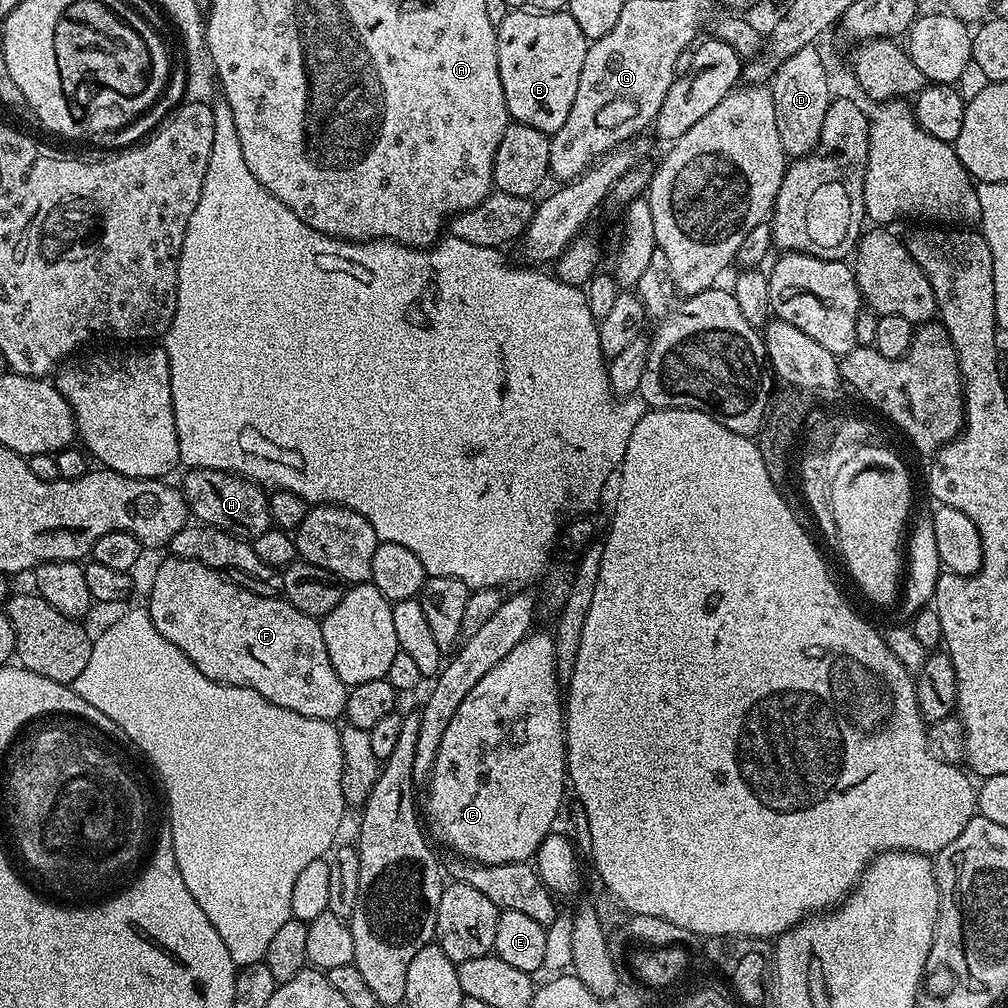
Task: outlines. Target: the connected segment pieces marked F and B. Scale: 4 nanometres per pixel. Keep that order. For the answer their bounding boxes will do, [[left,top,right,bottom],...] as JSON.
[[146,555,349,722],[496,10,589,134]]

